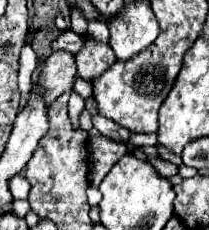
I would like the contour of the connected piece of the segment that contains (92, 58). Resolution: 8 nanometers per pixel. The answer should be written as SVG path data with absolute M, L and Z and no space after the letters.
M86 37L86 45L80 53L76 53L76 65L78 65L78 77L86 77L86 81L94 81L114 65L116 57L110 49L110 45L96 43L90 37Z

